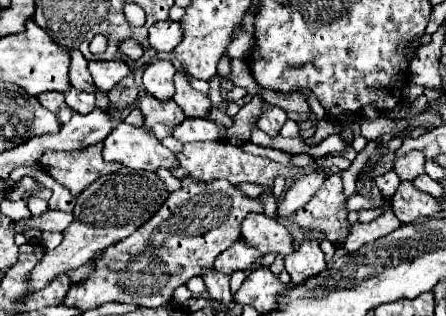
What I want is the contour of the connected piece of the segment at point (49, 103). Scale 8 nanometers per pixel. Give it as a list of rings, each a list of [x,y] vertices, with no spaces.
[[[44,93],[44,95],[38,97],[38,101],[40,101],[42,107],[46,107],[48,111],[52,111],[62,123],[66,123],[72,117],[72,109],[66,107],[62,93]]]

